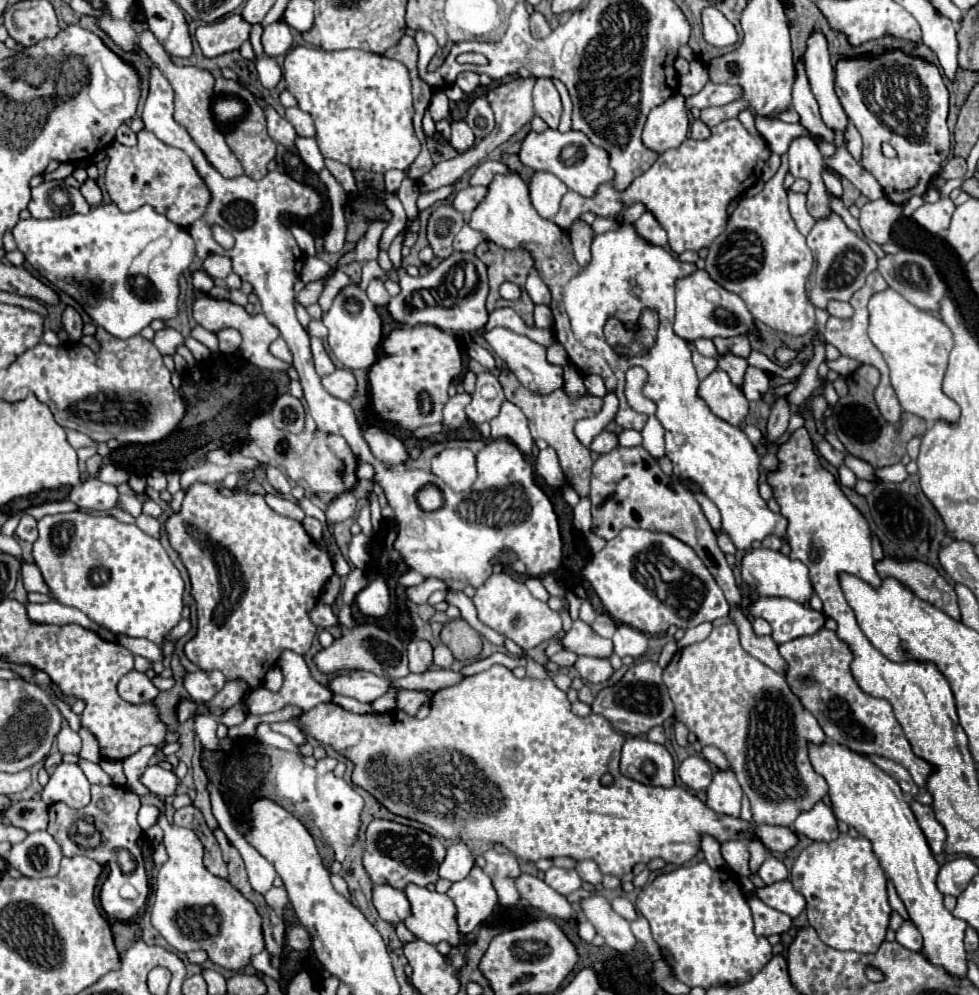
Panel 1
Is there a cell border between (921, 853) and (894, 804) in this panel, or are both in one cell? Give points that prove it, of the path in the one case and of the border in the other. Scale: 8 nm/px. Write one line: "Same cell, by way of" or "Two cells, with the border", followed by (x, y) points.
Same cell, by way of (908, 843), (903, 830)

